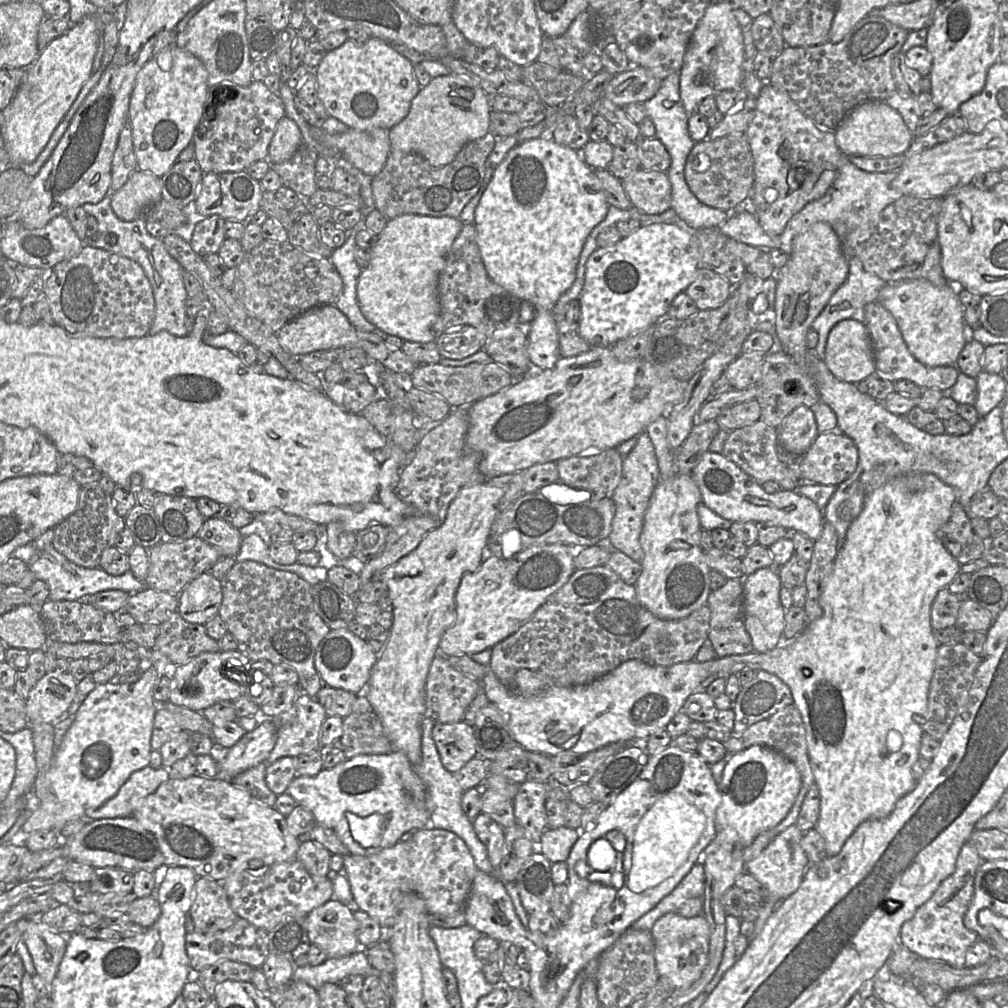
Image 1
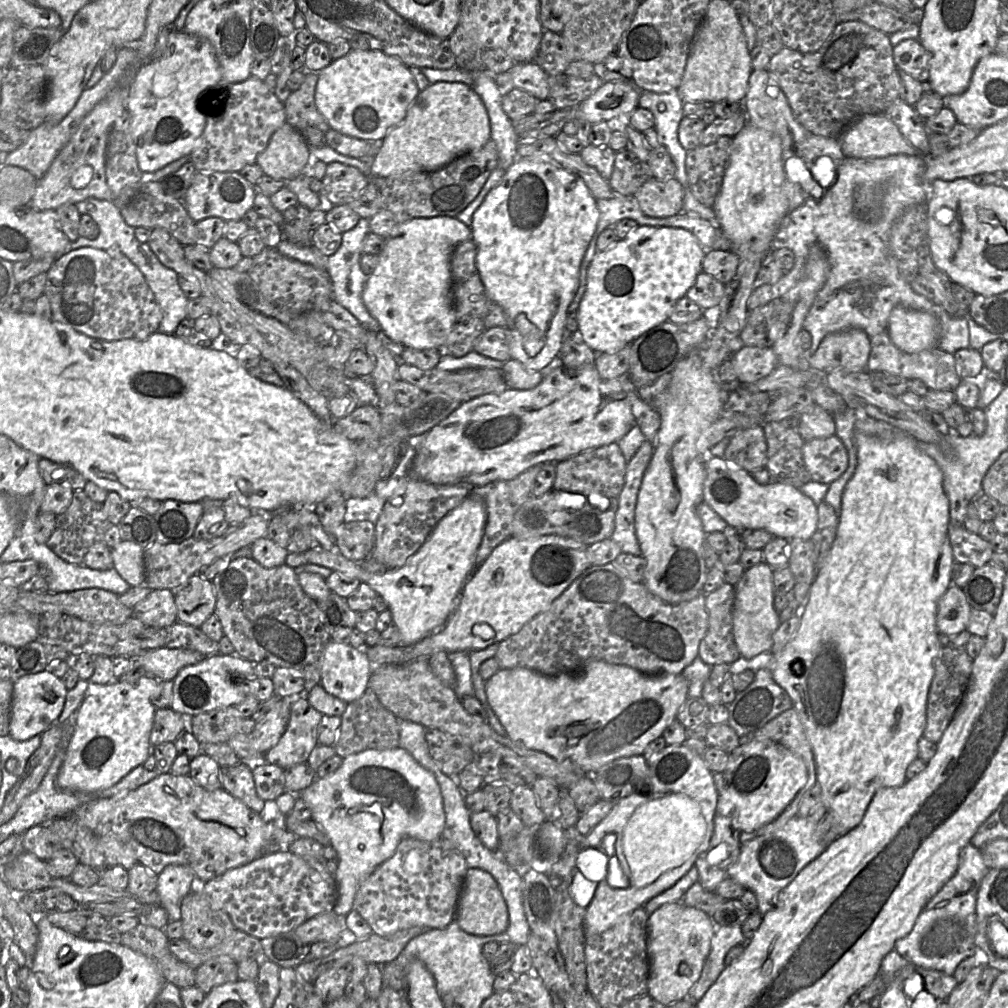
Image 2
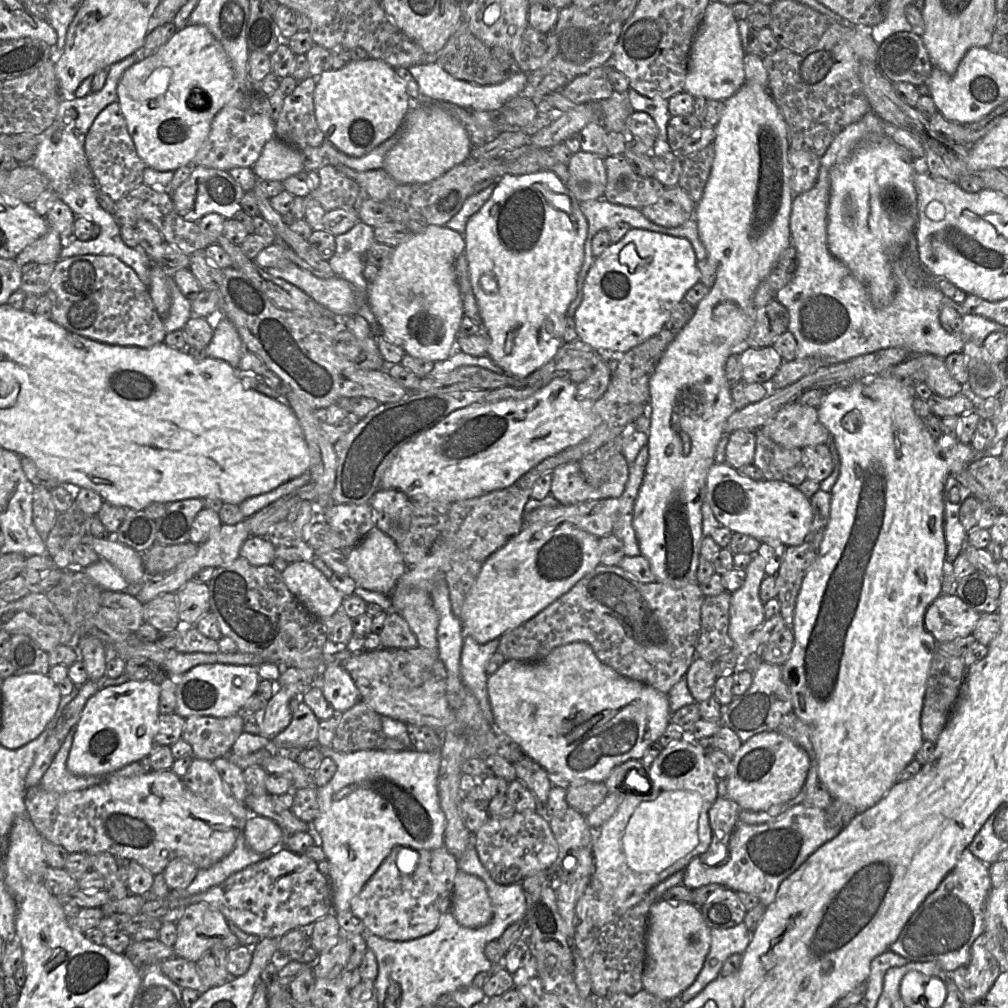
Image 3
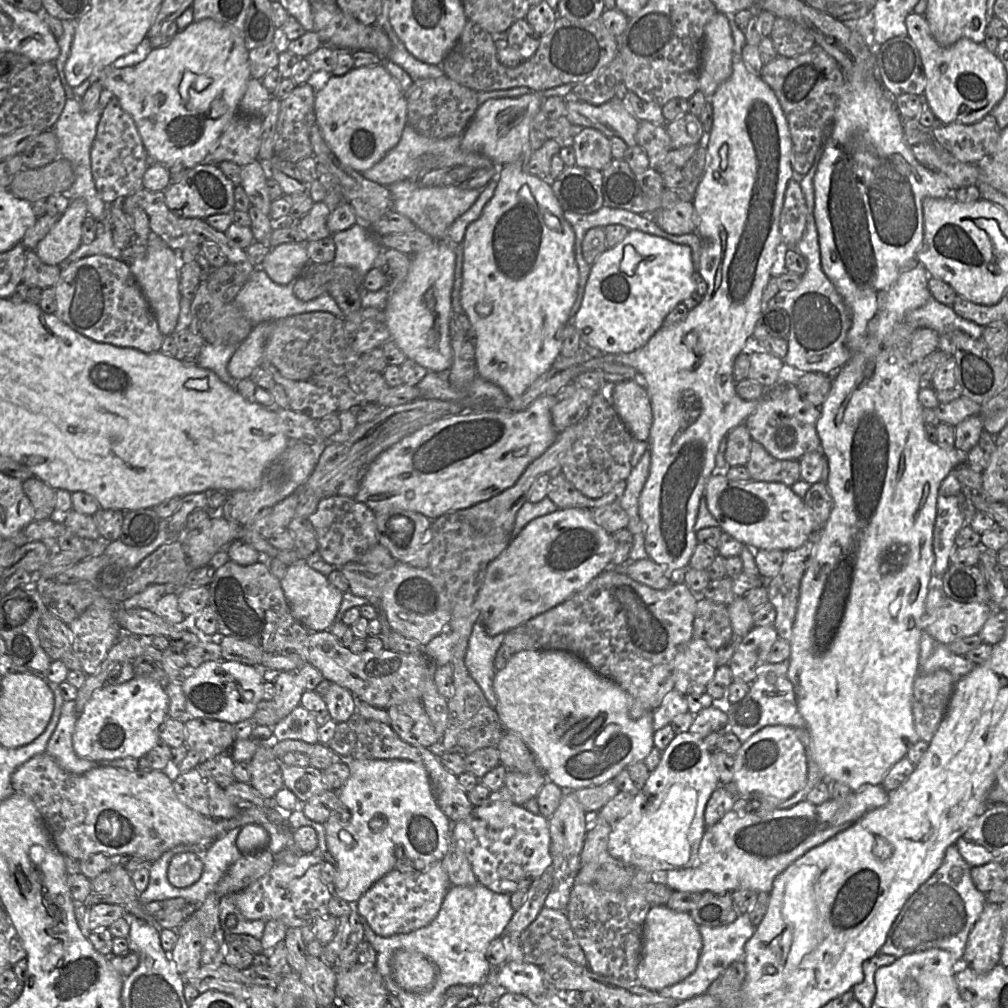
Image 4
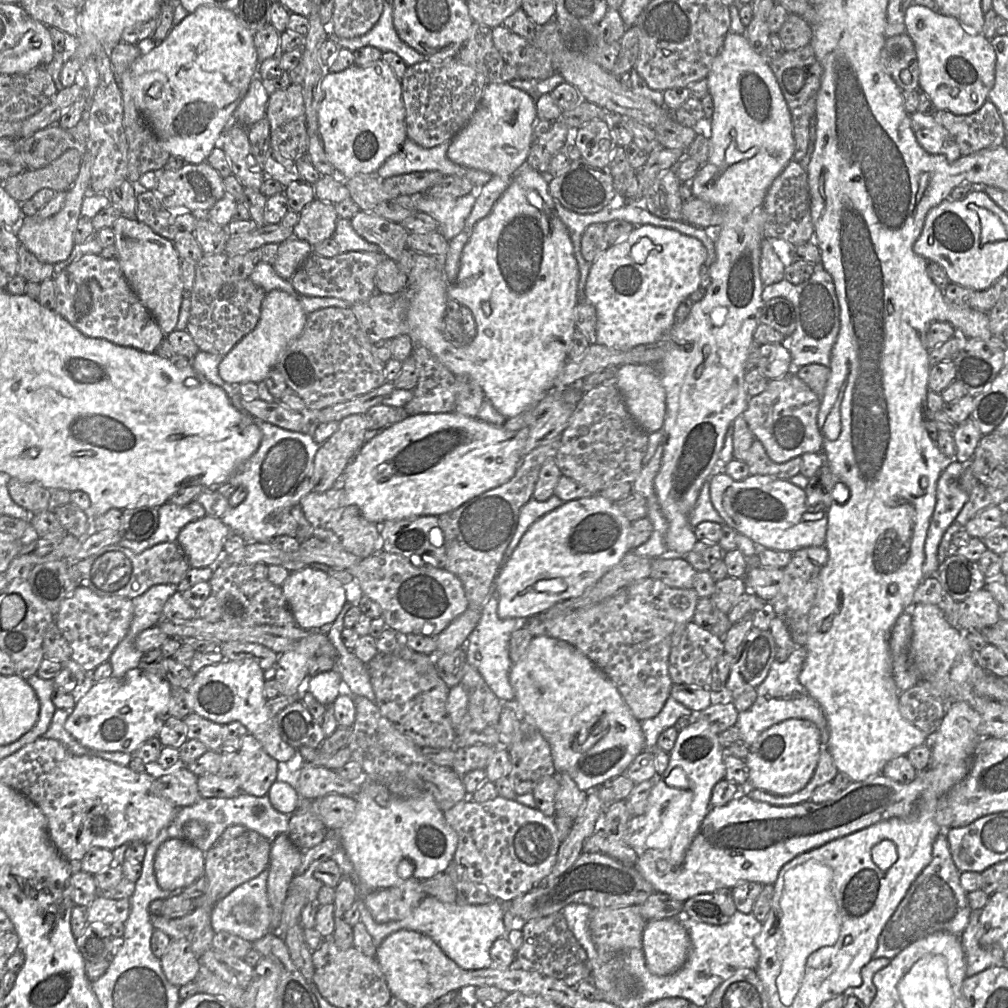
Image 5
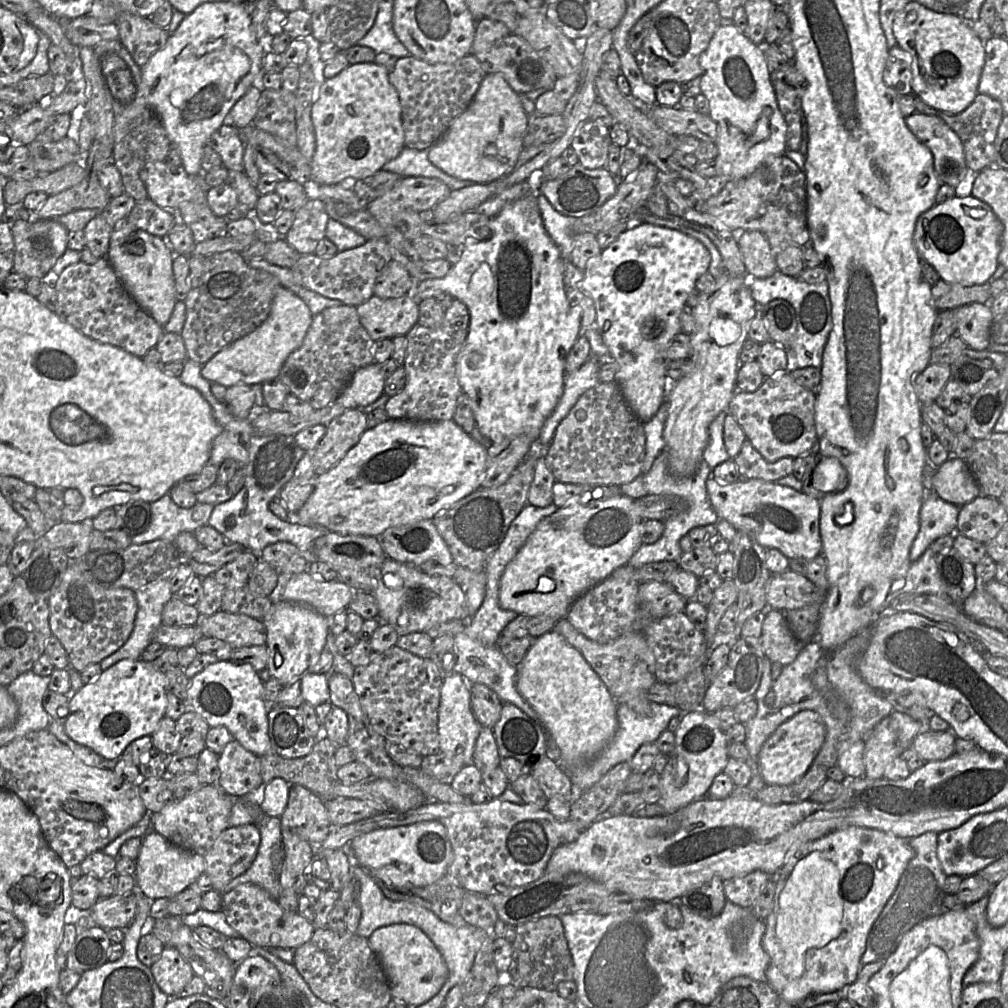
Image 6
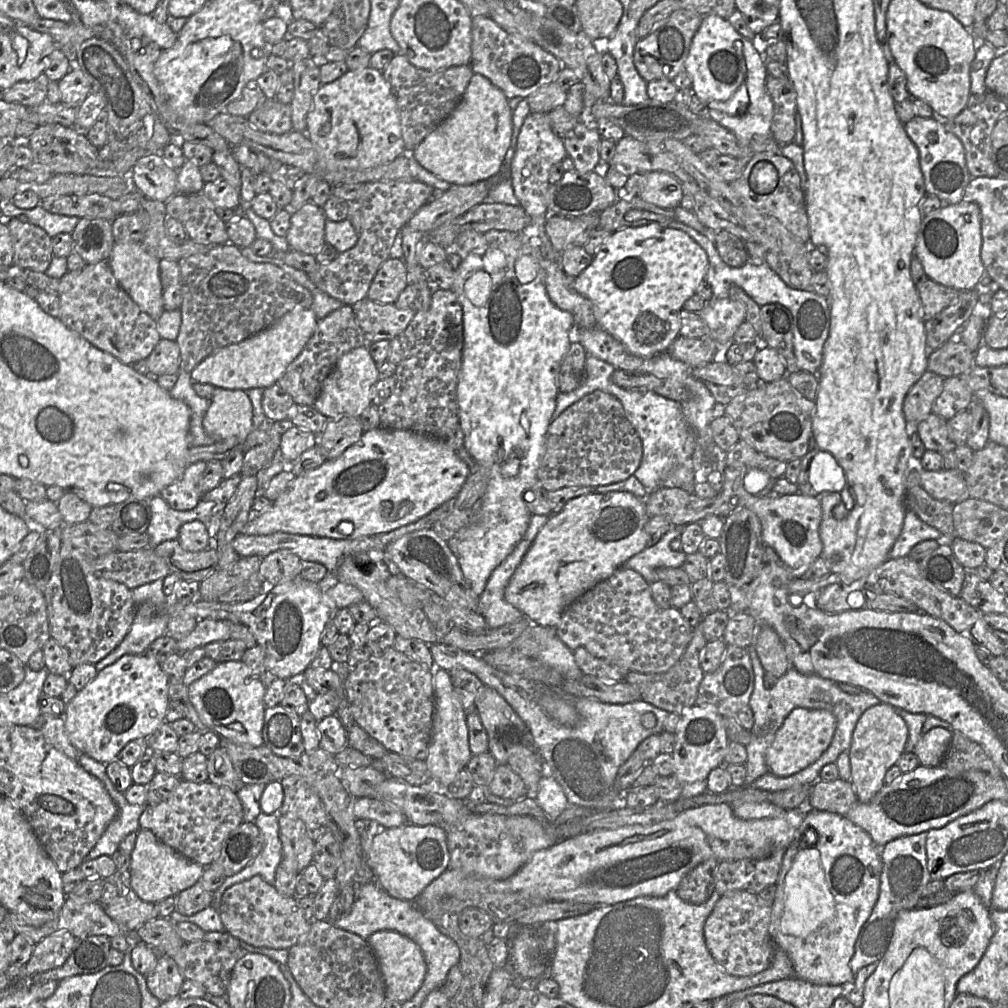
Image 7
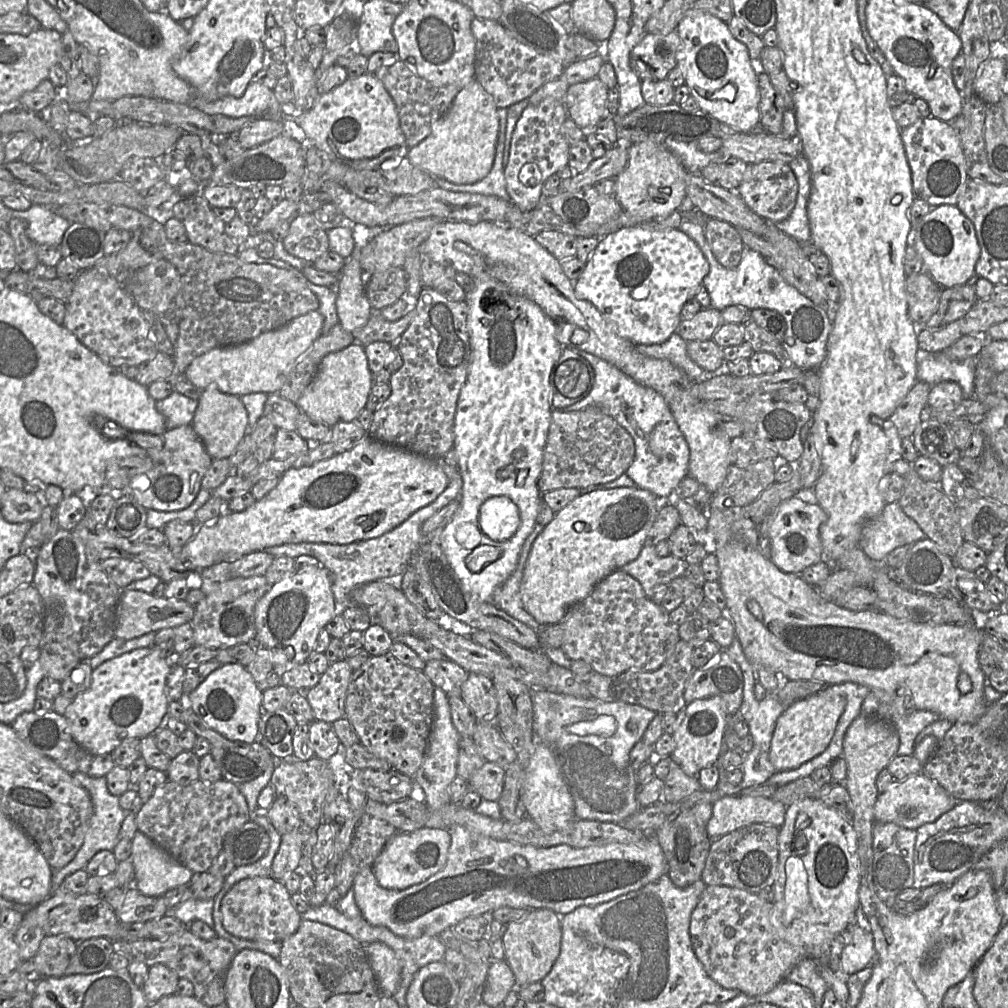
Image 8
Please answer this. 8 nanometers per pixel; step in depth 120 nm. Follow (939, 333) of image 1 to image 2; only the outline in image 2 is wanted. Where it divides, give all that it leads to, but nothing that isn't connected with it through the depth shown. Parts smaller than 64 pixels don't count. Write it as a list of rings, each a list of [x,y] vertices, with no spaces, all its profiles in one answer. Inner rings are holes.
[[[896,306],[888,319],[888,334],[901,351],[912,354],[937,348],[939,323],[930,313]]]

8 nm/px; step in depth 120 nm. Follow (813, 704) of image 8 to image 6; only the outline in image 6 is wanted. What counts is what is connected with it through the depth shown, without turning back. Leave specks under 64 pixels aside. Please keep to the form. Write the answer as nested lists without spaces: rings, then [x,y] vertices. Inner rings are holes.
[[[803,710],[780,724],[765,741],[754,765],[766,785],[785,786],[797,782],[813,764],[826,736],[822,718],[812,710]]]

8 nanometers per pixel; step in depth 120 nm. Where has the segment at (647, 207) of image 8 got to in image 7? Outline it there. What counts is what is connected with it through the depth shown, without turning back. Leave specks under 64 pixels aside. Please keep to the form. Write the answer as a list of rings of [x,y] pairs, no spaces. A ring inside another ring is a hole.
[[[664,171],[638,174],[638,197],[663,209],[680,206],[684,191],[682,184],[673,174]]]

